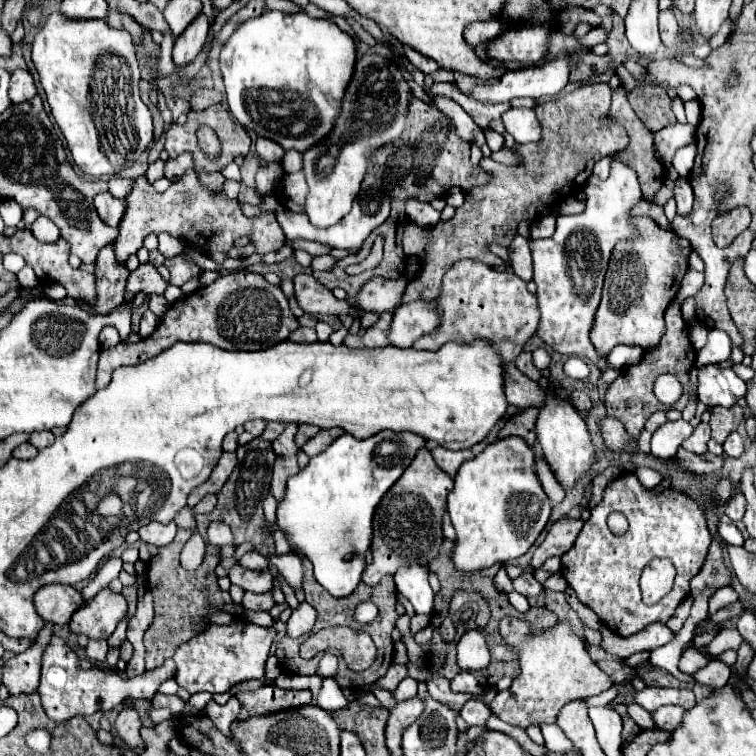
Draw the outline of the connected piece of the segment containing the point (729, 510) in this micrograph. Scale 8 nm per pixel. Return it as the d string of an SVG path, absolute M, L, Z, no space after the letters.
M740 493L740 495L734 495L734 497L730 499L730 503L726 505L726 515L728 515L734 523L742 521L744 511L746 511L746 497L744 497L742 493Z

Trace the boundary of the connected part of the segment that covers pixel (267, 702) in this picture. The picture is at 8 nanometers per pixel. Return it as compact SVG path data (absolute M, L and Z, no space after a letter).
M266 685L254 693L240 691L240 693L236 693L236 699L242 703L242 713L238 719L246 719L250 715L262 715L262 713L278 711L278 709L306 705L312 701L312 691L308 691L308 689L284 691L276 685Z

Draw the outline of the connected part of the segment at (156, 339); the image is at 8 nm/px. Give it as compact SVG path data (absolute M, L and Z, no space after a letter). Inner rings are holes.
M230 273L216 279L212 285L176 301L148 339L142 339L140 343L120 343L116 347L102 349L96 387L106 387L114 369L122 365L140 365L178 341L210 343L226 351L262 351L280 341L286 341L296 327L298 319L290 313L288 299L284 297L280 287L270 285L258 273Z

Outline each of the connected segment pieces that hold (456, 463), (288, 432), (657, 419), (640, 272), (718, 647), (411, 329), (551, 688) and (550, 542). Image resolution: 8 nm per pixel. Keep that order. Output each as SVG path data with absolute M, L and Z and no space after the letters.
M438 445L432 449L432 455L434 455L438 467L440 467L442 471L446 471L448 475L452 475L452 477L456 475L458 467L460 467L464 461L468 461L468 459L474 457L474 453L472 453L470 449L464 449L464 451L448 451L448 449L442 449L442 447L438 447Z
M284 423L282 435L272 443L272 449L276 453L274 471L272 471L272 493L274 493L274 497L278 501L282 499L282 493L284 493L284 487L286 487L286 479L300 469L298 463L296 463L298 447L294 443L296 429L298 429L296 423Z
M658 411L658 413L654 413L654 415L646 421L646 425L644 425L642 433L640 433L640 445L642 445L642 449L648 445L652 433L654 433L658 427L662 427L666 421L668 421L668 419L666 419L666 411Z
M636 217L634 223L638 225L638 241L620 241L614 247L610 267L606 271L606 281L602 289L602 301L598 305L598 311L594 315L594 325L590 331L590 341L596 347L600 357L606 357L616 345L638 345L642 349L650 349L660 343L666 327L664 327L664 311L668 303L676 297L682 275L688 269L688 253L690 243L682 237L678 237L672 231L660 229L650 217Z
M722 629L714 637L714 641L706 647L706 653L710 657L718 657L720 653L724 653L728 649L738 649L740 643L742 643L742 637L740 637L740 633L736 629Z
M434 301L406 303L394 311L394 319L386 337L390 345L408 349L422 333L430 333L434 325L438 325L438 313L434 309Z
M504 617L500 621L502 639L518 653L520 675L512 681L510 689L498 691L490 709L502 721L510 725L528 727L532 723L554 723L558 711L580 697L600 695L612 687L612 679L590 659L584 639L580 639L570 621L562 619L554 627L534 631L532 623L516 617Z
M562 517L560 521L556 521L546 539L540 543L540 547L534 551L532 557L532 567L540 567L548 557L562 557L576 541L580 529L584 527L584 519L570 519L570 517Z

